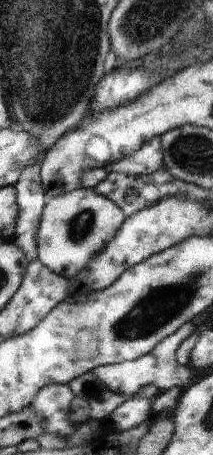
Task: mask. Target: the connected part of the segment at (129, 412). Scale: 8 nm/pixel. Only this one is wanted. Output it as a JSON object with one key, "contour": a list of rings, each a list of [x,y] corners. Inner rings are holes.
{"contour":[[[132,397],[132,399],[124,401],[108,419],[116,425],[119,434],[122,434],[123,431],[132,431],[138,425],[142,425],[153,418],[151,404],[152,401],[146,397]]]}

